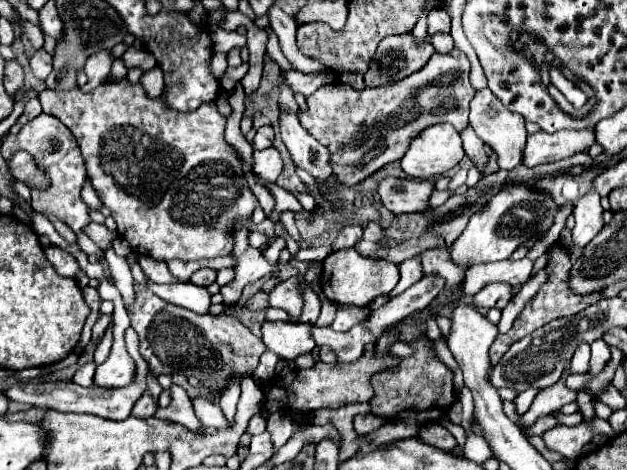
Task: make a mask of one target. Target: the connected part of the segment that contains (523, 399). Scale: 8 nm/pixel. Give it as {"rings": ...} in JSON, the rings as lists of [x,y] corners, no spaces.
{"rings":[[[528,389],[528,391],[522,391],[522,393],[514,399],[514,405],[516,405],[516,409],[518,409],[520,415],[524,415],[524,413],[530,409],[530,405],[532,405],[532,401],[534,401],[536,395],[538,395],[536,389]]]}

